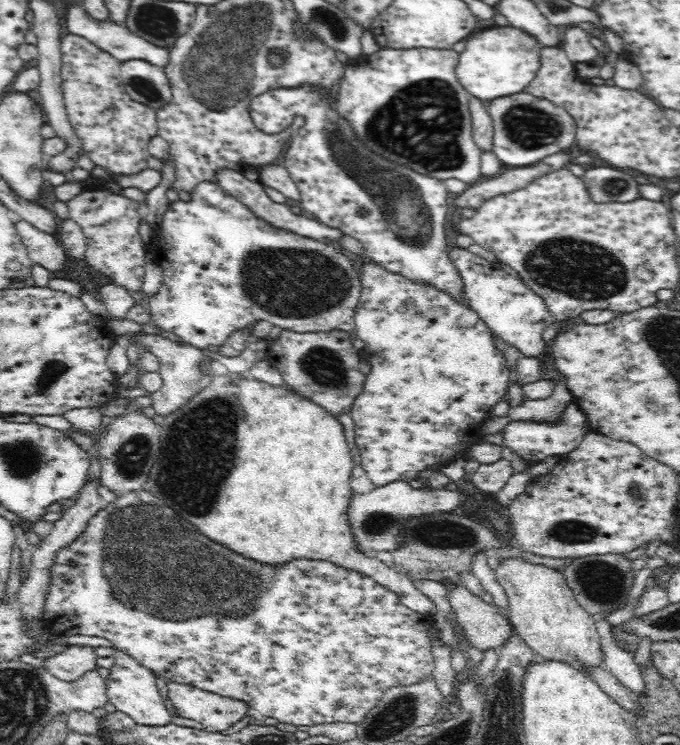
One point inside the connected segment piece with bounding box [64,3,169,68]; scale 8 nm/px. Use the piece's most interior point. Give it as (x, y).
(114, 38)

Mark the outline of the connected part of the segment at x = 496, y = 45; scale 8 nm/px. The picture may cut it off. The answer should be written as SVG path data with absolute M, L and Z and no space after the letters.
M512 26L488 27L465 42L466 50L457 58L453 72L460 78L462 86L485 102L525 92L526 86L533 80L539 69L540 54L546 46L538 37L528 31Z

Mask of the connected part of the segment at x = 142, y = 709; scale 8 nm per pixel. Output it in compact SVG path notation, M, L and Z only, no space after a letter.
M116 651L116 664L110 669L110 675L105 680L109 702L116 706L117 710L131 716L137 724L148 727L164 727L171 724L173 718L164 703L164 698L158 690L153 670L145 668L128 656L123 651Z

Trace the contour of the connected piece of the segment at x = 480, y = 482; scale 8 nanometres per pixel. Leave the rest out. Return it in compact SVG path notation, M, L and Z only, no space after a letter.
M502 457L490 464L482 464L478 472L472 474L471 482L478 492L493 494L502 490L514 475L515 470L512 462Z

